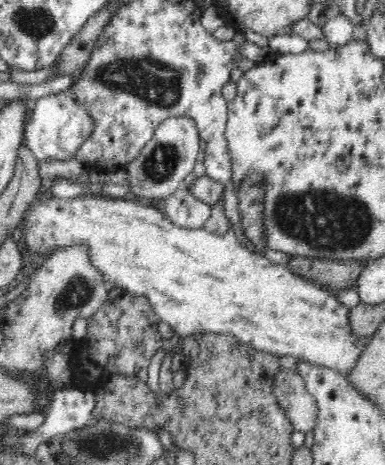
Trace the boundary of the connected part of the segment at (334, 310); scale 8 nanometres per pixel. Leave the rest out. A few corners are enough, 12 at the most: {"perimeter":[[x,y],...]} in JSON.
{"perimeter":[[39,196],[39,259],[89,244],[181,338],[349,376],[337,293],[154,205]]}

